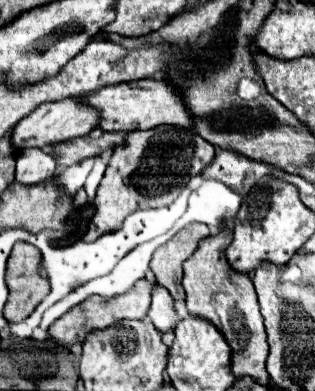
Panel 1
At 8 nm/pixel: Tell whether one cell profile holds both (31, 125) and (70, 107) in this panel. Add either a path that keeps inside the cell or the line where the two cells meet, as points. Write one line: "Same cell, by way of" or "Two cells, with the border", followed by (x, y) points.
Same cell, by way of (32, 125)

